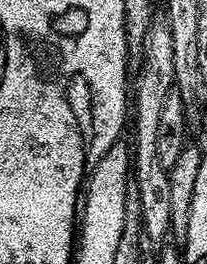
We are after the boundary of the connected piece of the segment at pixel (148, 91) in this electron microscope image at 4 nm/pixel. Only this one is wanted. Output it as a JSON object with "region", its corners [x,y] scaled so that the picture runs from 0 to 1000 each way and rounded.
{"region":[[[797,80],[734,83],[710,117],[710,144],[681,167],[691,189],[691,242],[671,254],[671,277],[643,292],[643,466],[652,451],[652,564],[643,557],[643,701],[681,746],[681,837],[691,883],[710,886],[725,913],[754,928],[812,917],[826,886],[821,826],[831,818],[831,754],[816,720],[816,663],[797,625],[778,625],[758,598],[758,458],[778,458],[778,413],[797,402],[797,367],[845,326],[845,280],[836,277],[836,140],[816,125],[816,95]]]}

